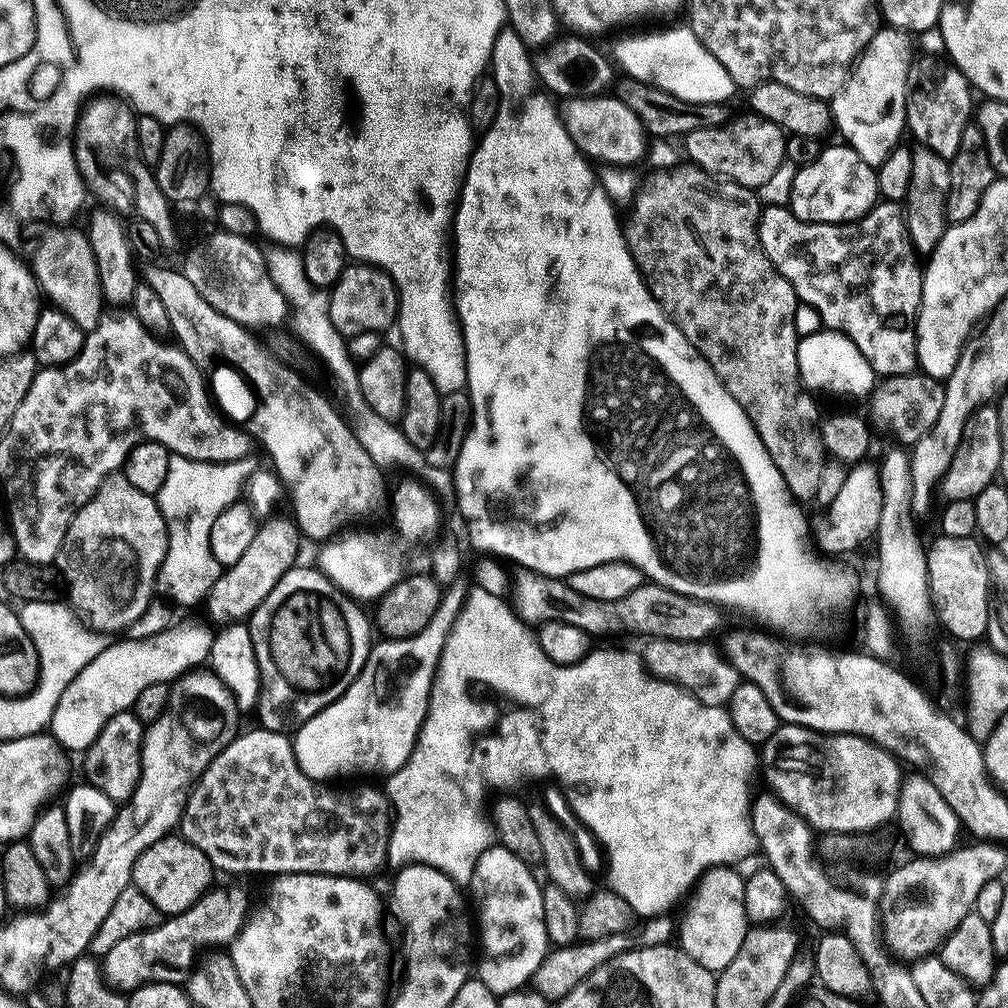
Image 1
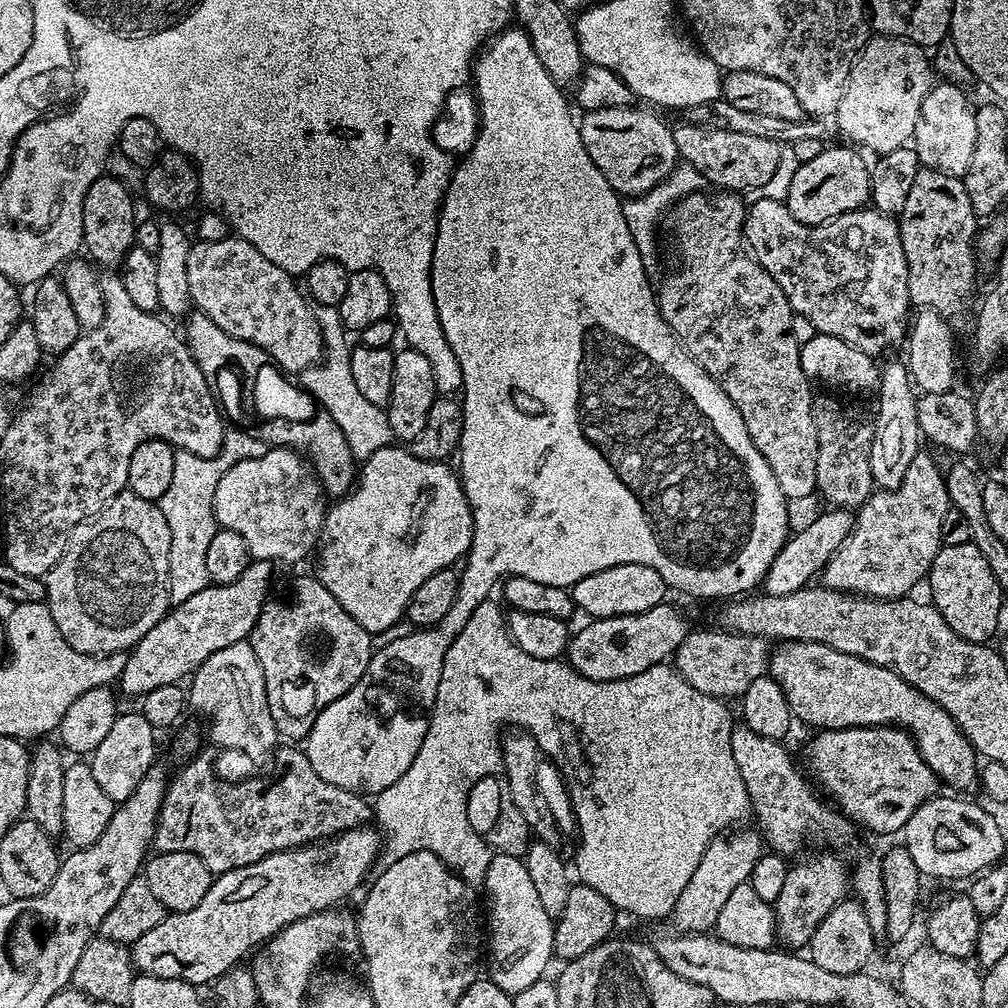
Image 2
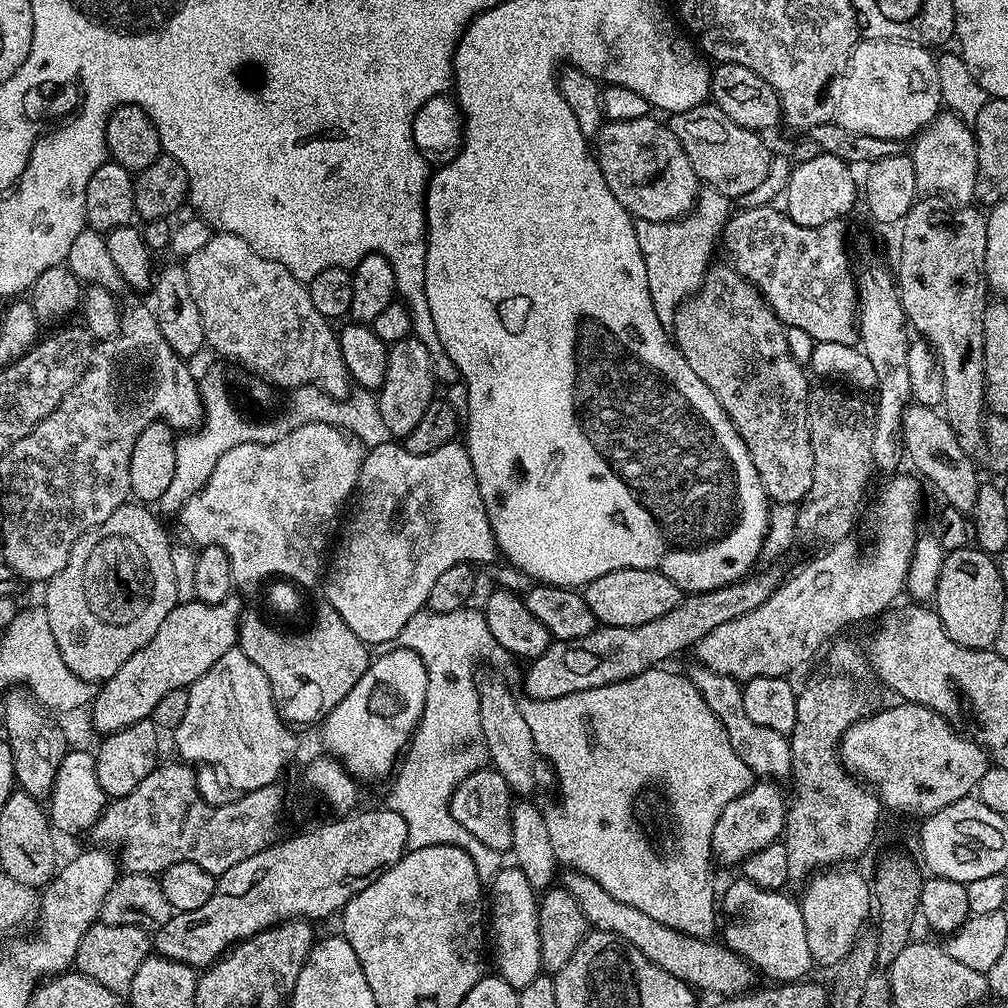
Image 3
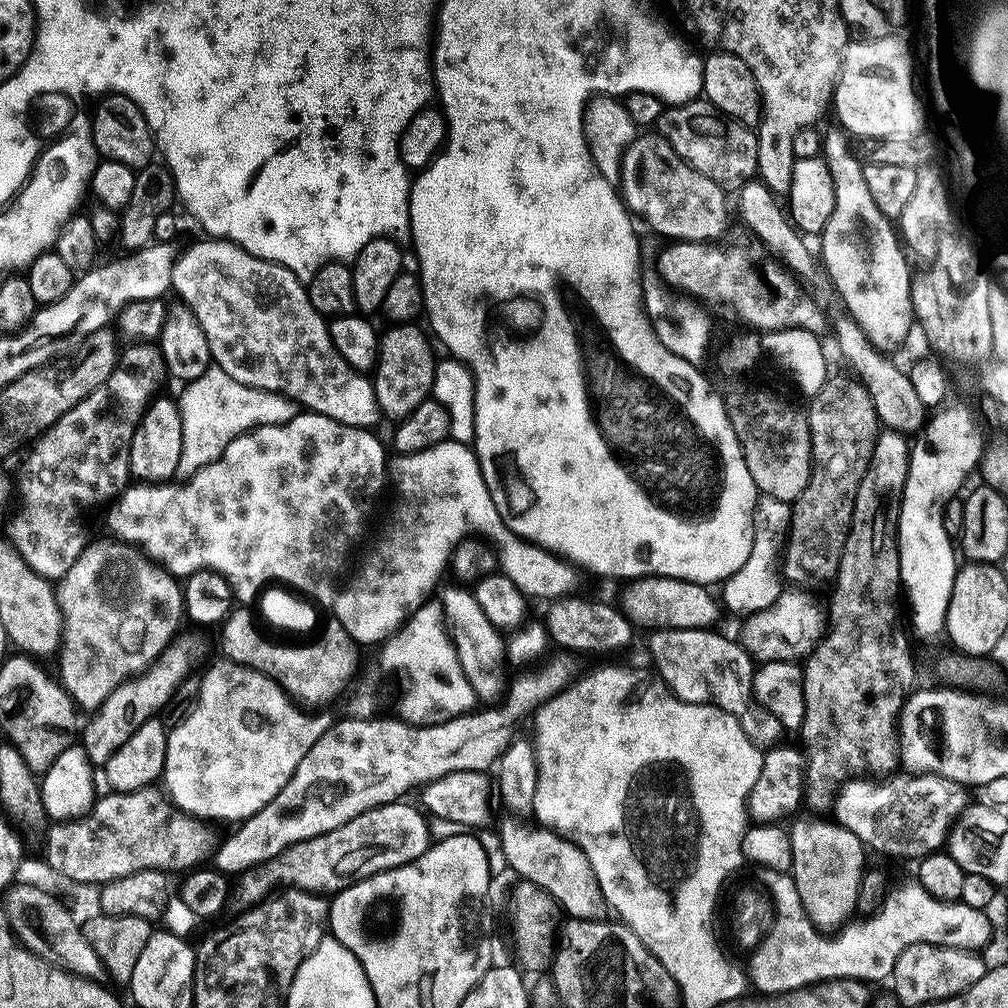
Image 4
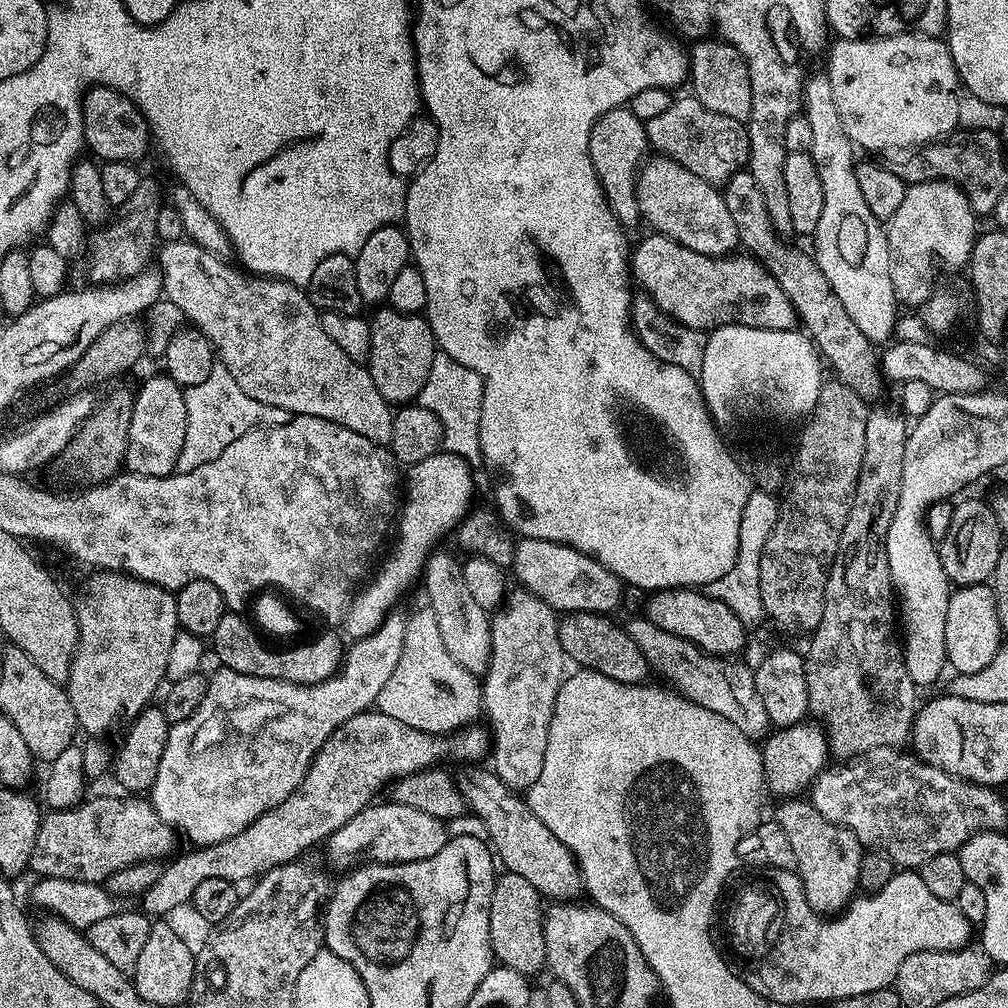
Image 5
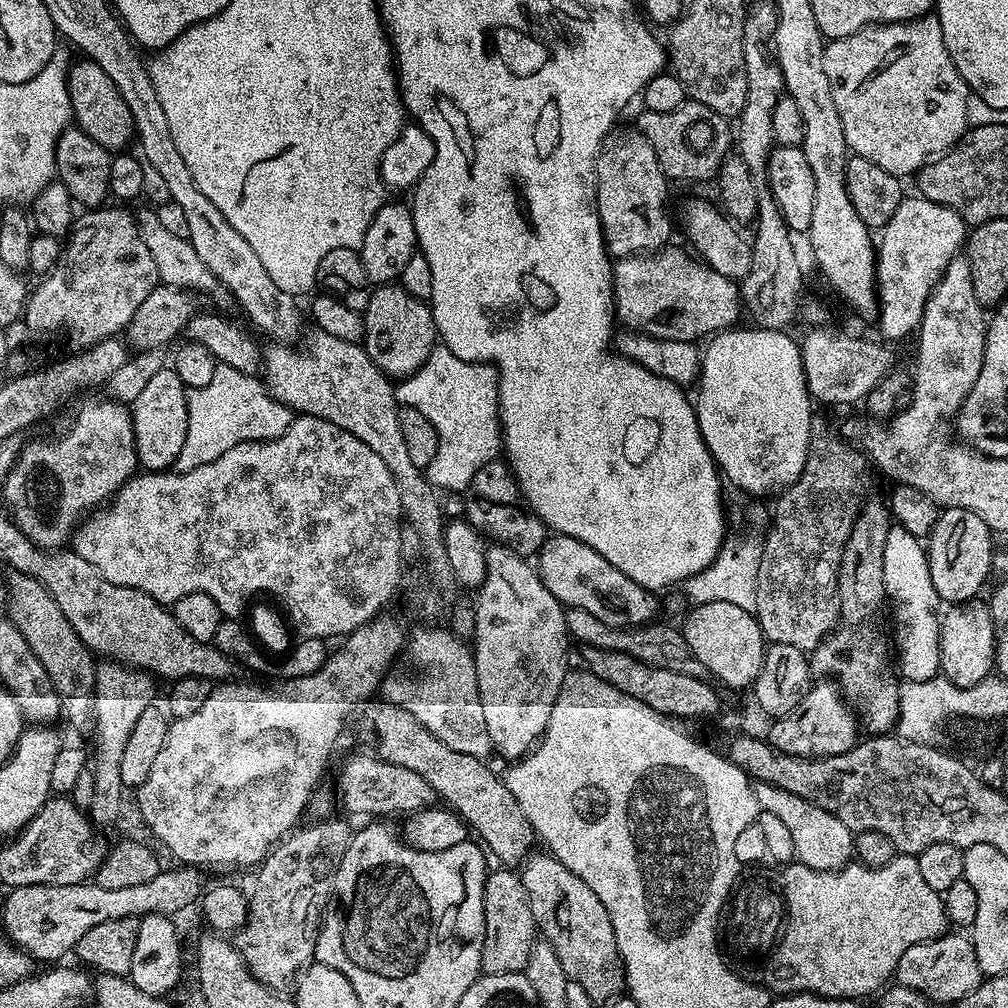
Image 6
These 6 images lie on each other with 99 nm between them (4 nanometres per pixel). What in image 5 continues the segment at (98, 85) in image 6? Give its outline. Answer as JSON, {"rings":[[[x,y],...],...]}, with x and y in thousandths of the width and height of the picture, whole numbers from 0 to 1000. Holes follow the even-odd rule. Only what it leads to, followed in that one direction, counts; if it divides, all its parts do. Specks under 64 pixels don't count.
{"rings":[[[92,85],[83,92],[81,96],[81,110],[83,112],[83,142],[86,150],[91,150],[90,154],[96,160],[106,161],[108,159],[126,159],[136,161],[147,151],[147,135],[149,139],[149,128],[146,119],[139,111],[139,106],[130,97],[115,87],[104,87],[102,85]]]}

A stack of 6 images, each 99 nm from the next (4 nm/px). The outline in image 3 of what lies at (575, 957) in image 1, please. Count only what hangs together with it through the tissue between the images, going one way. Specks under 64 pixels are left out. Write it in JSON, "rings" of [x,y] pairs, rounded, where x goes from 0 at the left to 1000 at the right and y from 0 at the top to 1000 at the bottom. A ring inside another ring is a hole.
{"rings":[[[750,776],[728,796],[716,804],[706,820],[706,844],[711,850],[719,849],[724,856],[733,858],[741,849],[771,836],[777,830],[780,809],[780,790],[766,776]]]}

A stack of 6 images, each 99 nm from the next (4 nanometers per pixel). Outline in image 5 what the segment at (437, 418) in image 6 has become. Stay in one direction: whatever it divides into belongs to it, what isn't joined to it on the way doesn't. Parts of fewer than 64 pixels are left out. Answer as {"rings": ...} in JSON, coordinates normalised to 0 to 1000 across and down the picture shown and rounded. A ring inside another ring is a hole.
{"rings":[[[435,349],[428,361],[427,374],[423,383],[417,388],[415,399],[421,405],[435,412],[440,425],[439,443],[448,450],[452,450],[465,460],[477,457],[476,440],[476,413],[477,395],[480,390],[480,381],[472,368],[458,363],[444,352]]]}

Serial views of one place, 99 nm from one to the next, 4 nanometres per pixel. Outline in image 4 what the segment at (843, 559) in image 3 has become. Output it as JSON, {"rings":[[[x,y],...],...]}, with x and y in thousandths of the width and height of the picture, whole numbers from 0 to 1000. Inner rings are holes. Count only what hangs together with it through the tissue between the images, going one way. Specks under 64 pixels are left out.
{"rings":[[[775,586],[766,599],[745,608],[738,619],[736,642],[747,656],[776,655],[794,657],[813,638],[819,626],[819,611],[798,587]]]}

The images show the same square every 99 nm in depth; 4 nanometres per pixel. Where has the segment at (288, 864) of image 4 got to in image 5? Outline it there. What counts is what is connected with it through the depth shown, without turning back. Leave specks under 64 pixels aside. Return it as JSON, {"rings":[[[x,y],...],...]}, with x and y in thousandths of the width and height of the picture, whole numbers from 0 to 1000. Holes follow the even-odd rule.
{"rings":[[[366,797],[365,801],[351,808],[343,819],[331,823],[331,827],[325,830],[323,840],[331,860],[348,862],[362,852],[361,848],[365,848],[364,852],[370,857],[402,857],[408,853],[422,853],[435,847],[435,843],[444,837],[446,825],[440,822],[443,821],[441,814],[434,813],[409,798],[373,797]]]}

